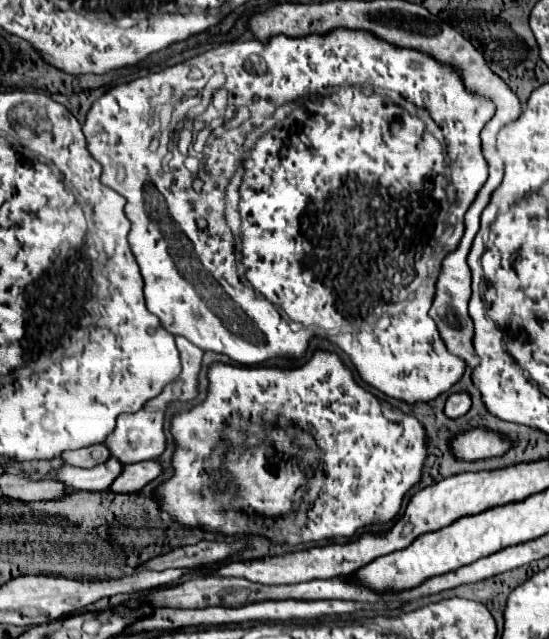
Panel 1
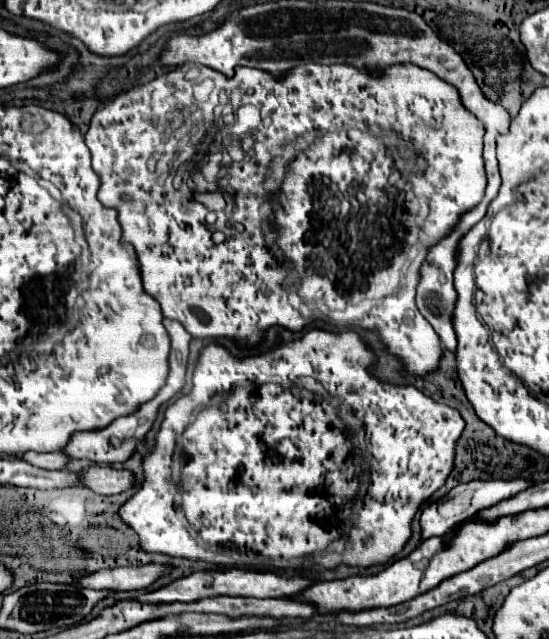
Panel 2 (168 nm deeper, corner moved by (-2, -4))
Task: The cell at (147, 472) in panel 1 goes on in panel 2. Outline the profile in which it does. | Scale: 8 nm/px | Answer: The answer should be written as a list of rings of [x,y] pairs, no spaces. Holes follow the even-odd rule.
[[[93,466],[81,472],[81,482],[97,494],[113,496],[135,486],[135,474],[131,470],[115,470],[109,466]]]

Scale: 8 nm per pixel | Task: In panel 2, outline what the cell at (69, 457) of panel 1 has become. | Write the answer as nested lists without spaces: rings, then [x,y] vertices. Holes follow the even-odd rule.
[[[27,452],[25,456],[21,456],[23,460],[27,460],[29,464],[33,464],[33,466],[39,466],[39,468],[51,468],[51,470],[61,470],[61,468],[65,468],[69,462],[71,462],[71,458],[67,456],[67,454],[63,454],[63,452],[51,452],[51,454],[37,454],[37,452]]]

